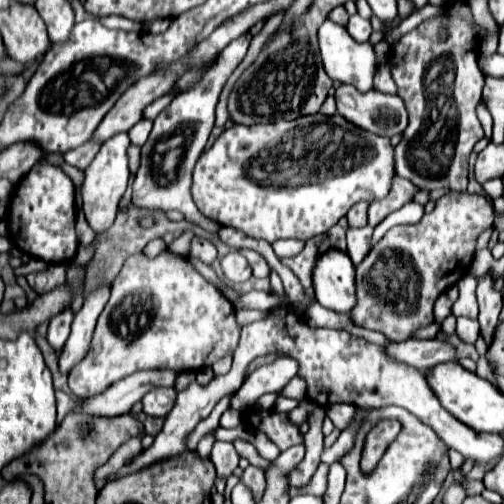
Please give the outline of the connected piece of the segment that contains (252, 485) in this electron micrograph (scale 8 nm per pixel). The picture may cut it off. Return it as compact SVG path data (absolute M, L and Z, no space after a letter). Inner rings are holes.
M247 467L241 475L241 483L251 489L255 503L259 503L265 493L265 473L259 467Z

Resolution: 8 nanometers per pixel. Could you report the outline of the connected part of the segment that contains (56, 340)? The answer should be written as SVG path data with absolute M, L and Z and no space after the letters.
M71 307L63 309L61 313L57 313L51 323L49 323L49 331L47 331L47 341L51 343L51 347L57 351L65 345L67 337L69 337L69 327L71 327L71 321L73 321L73 311Z

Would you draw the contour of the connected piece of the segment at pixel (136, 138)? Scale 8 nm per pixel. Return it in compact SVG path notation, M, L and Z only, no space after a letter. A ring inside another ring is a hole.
M141 119L137 125L131 127L129 131L129 137L131 137L131 143L137 145L137 147L143 147L147 137L149 137L149 131L151 131L151 119Z

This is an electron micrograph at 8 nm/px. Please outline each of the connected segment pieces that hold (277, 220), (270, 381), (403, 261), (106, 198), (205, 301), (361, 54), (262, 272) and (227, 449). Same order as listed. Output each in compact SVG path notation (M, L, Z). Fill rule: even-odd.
M315 113L315 115L307 115L307 117L301 117L301 119L295 119L295 121L277 121L277 123L269 123L269 125L233 125L231 129L225 129L217 141L201 153L195 169L193 169L193 187L191 187L191 195L193 195L193 201L195 205L199 207L199 211L217 221L219 225L227 225L227 227L235 227L239 231L243 231L245 235L253 237L253 239L265 239L269 243L277 241L277 239L301 239L301 241L307 241L311 237L317 237L317 235L323 235L327 233L343 215L347 215L347 211L359 203L359 201L375 201L375 199L381 199L385 197L385 193L389 193L389 187L391 187L391 177L393 177L395 169L393 169L393 147L389 143L387 137L379 137L379 135L373 135L369 131L363 131L359 127L355 127L353 123L349 123L345 117L341 115L333 115L333 117L327 117L327 115L321 115L321 113Z
M281 357L271 365L259 367L257 373L251 373L247 381L231 399L231 407L245 411L257 403L257 399L271 391L281 391L295 375L299 373L299 363L293 357Z
M447 193L443 195L431 213L425 213L423 219L415 225L397 225L385 233L385 237L369 251L369 255L357 265L357 305L351 311L351 317L357 325L365 329L375 329L385 333L391 341L405 341L411 331L433 323L433 303L435 299L455 285L471 265L475 239L477 235L493 225L493 207L485 195Z
M115 135L109 141L105 141L97 153L97 157L93 159L93 163L87 167L87 175L85 175L85 185L83 185L83 213L89 221L89 225L93 227L93 231L105 231L111 227L111 223L115 221L117 215L117 205L119 199L123 197L125 189L127 189L127 181L129 181L129 157L127 157L127 149L129 149L129 137L127 135Z
M143 253L129 255L113 281L113 293L97 321L89 353L69 371L69 389L77 397L91 397L107 389L113 381L129 377L141 369L173 369L177 373L197 371L233 355L239 333L241 325L235 319L235 307L215 285L195 271L185 257L169 253L161 253L155 259L147 259Z
M325 21L319 31L319 49L321 49L321 59L327 75L337 81L337 83L351 83L357 85L361 91L369 91L373 87L373 75L375 75L375 53L371 43L357 43L343 25L337 25L333 21Z
M239 249L239 253L249 261L255 277L267 277L269 275L269 265L257 251L253 251L253 249Z
M215 441L213 451L211 451L211 461L217 469L217 492L224 494L225 491L225 477L229 477L233 473L233 469L239 463L239 455L233 447L233 443L223 443L223 441Z

